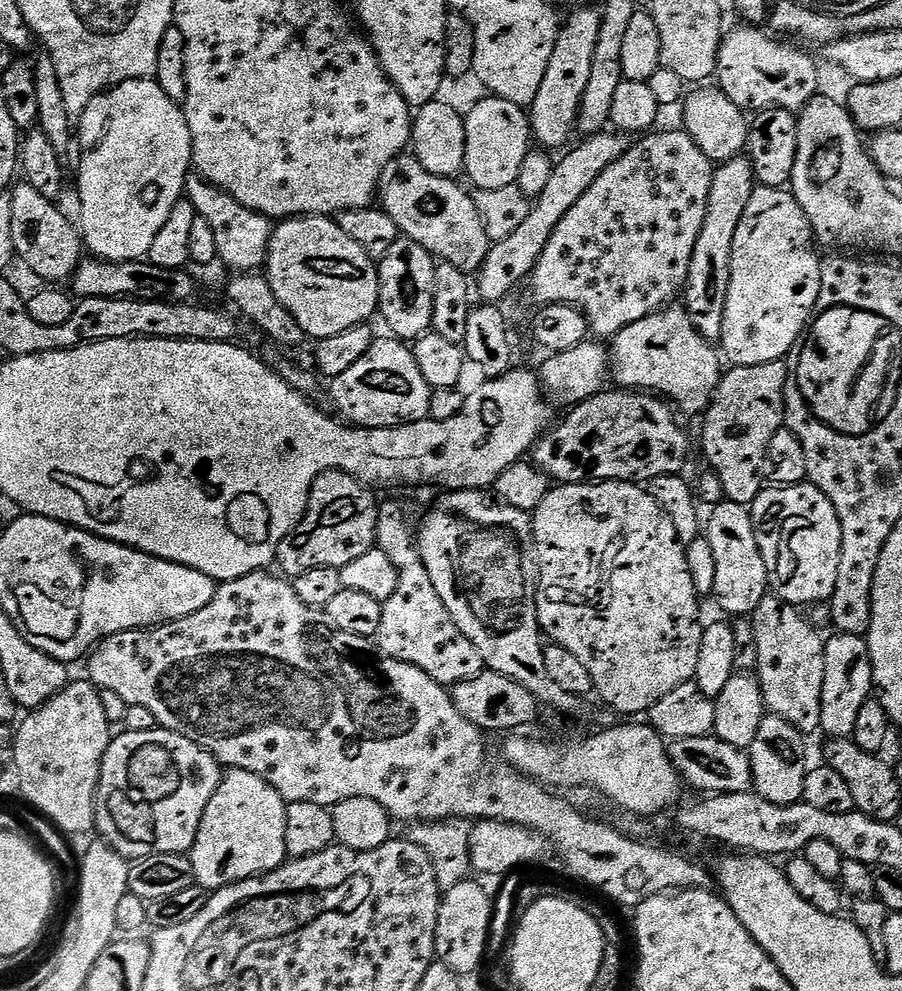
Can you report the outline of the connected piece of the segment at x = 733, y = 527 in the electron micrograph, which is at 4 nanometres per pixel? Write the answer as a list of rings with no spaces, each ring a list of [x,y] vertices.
[[[727,498],[721,499],[721,504],[713,510],[712,513],[707,513],[706,516],[706,538],[710,542],[710,550],[714,550],[714,590],[712,591],[711,599],[716,600],[716,604],[725,612],[726,615],[732,616],[728,618],[748,618],[754,610],[758,610],[758,602],[762,602],[762,598],[769,595],[770,589],[768,586],[768,575],[766,574],[766,562],[762,562],[762,550],[758,550],[758,538],[754,534],[754,522],[752,514],[747,504],[739,504]]]

